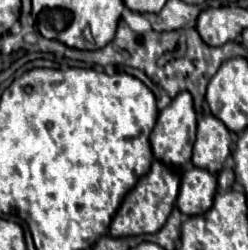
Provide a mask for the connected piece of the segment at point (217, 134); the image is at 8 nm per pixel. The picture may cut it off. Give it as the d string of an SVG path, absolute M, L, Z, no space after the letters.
M202 116L198 120L198 138L194 142L192 164L212 174L222 170L230 154L230 132L216 116Z

